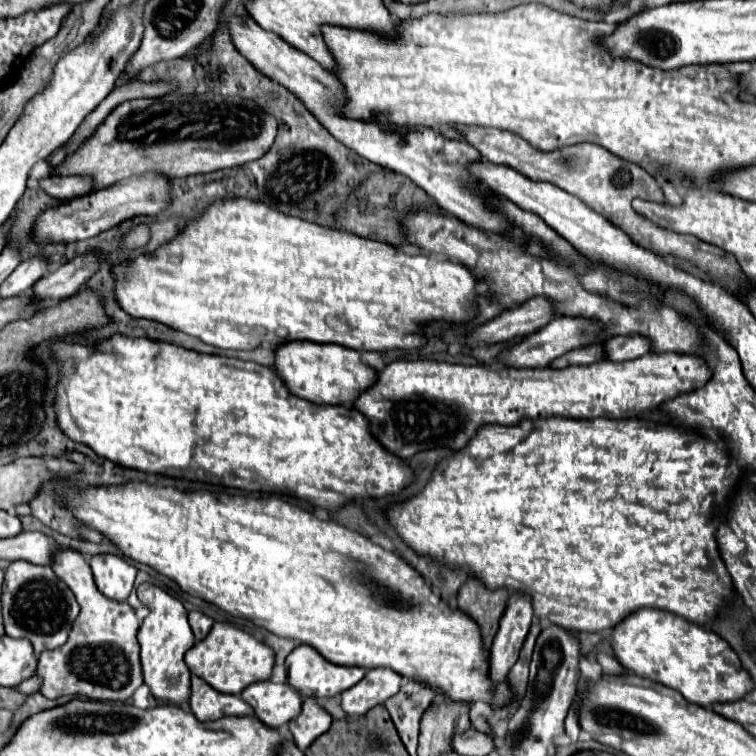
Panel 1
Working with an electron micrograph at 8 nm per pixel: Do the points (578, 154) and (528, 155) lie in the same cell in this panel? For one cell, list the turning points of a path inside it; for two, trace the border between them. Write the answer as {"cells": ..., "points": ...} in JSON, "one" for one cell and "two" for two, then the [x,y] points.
{"cells":"one","points":[[553,167]]}

